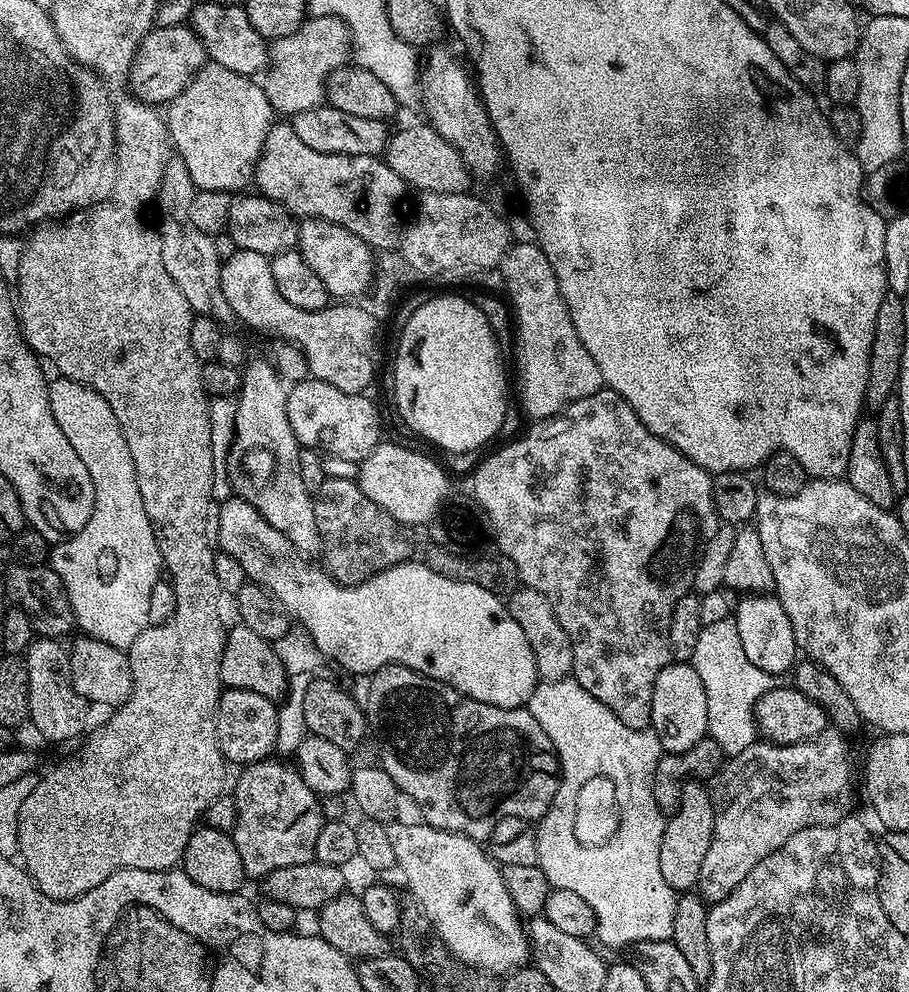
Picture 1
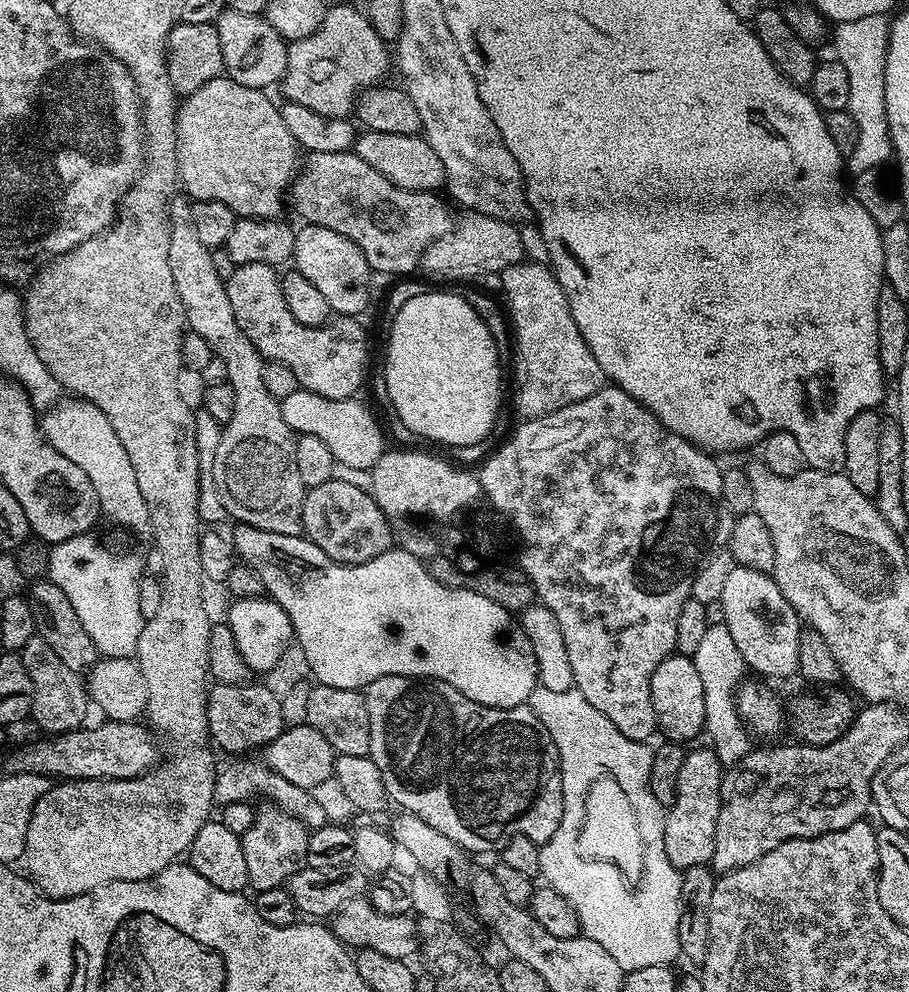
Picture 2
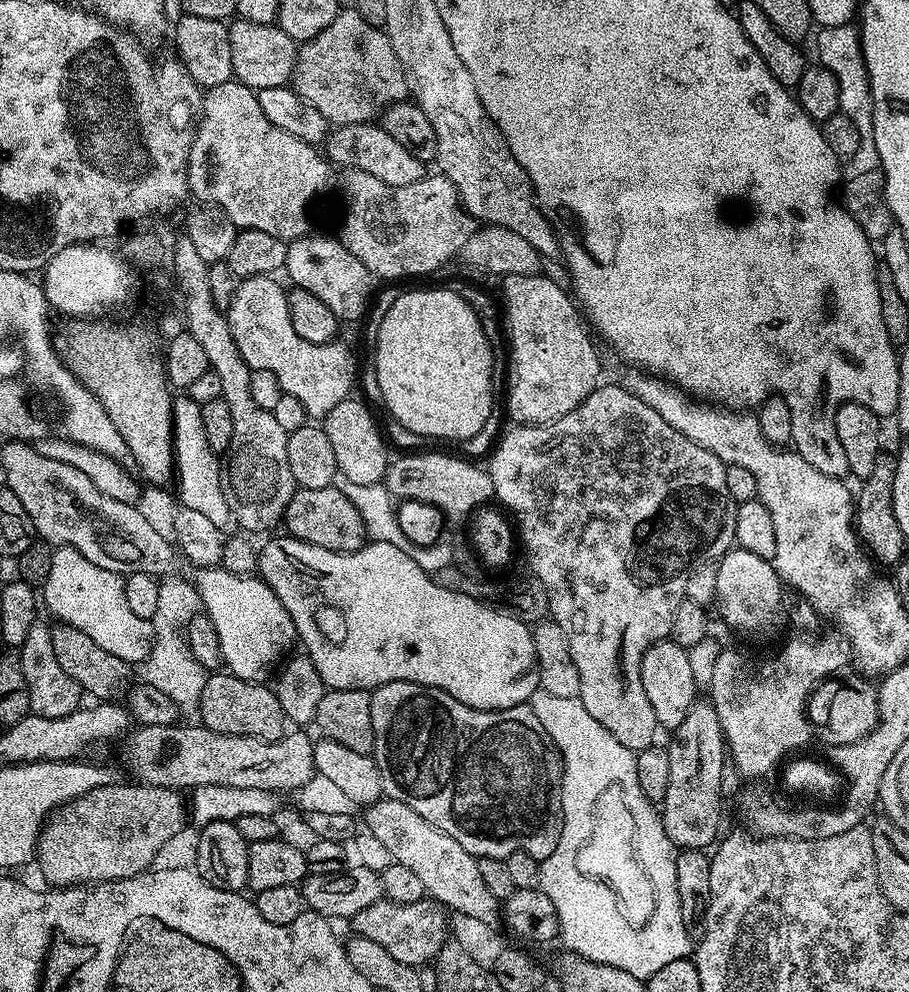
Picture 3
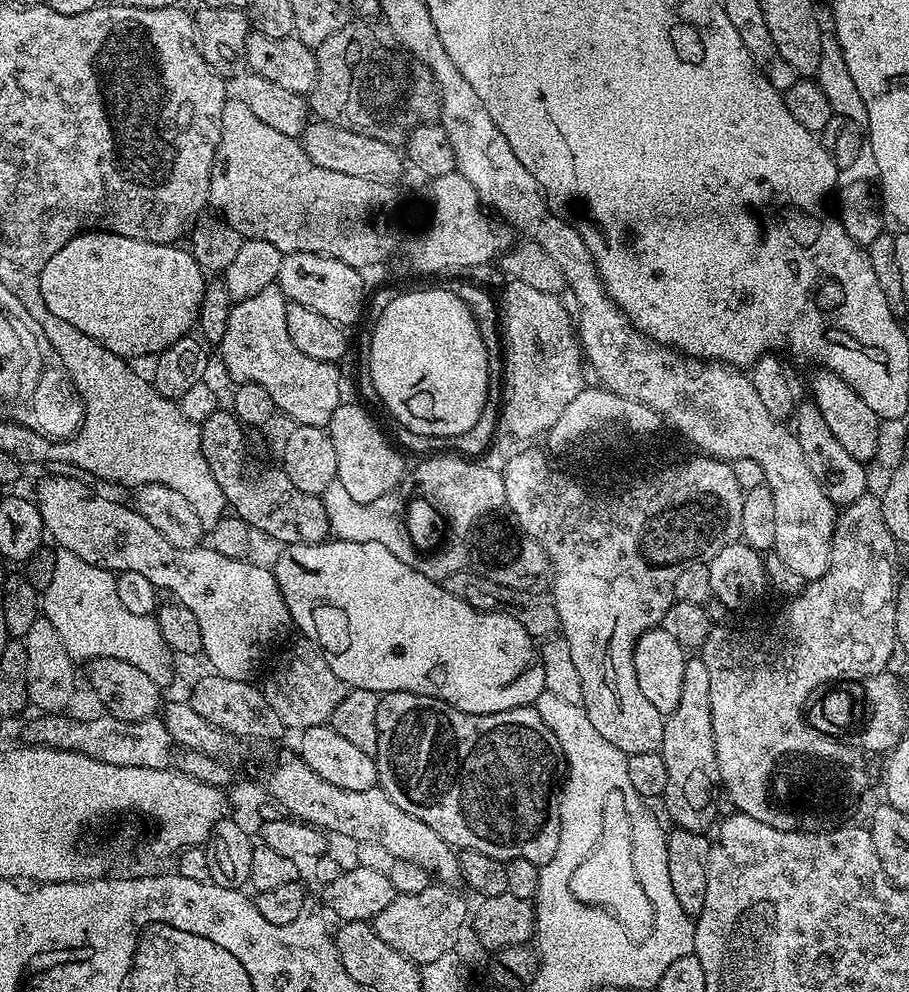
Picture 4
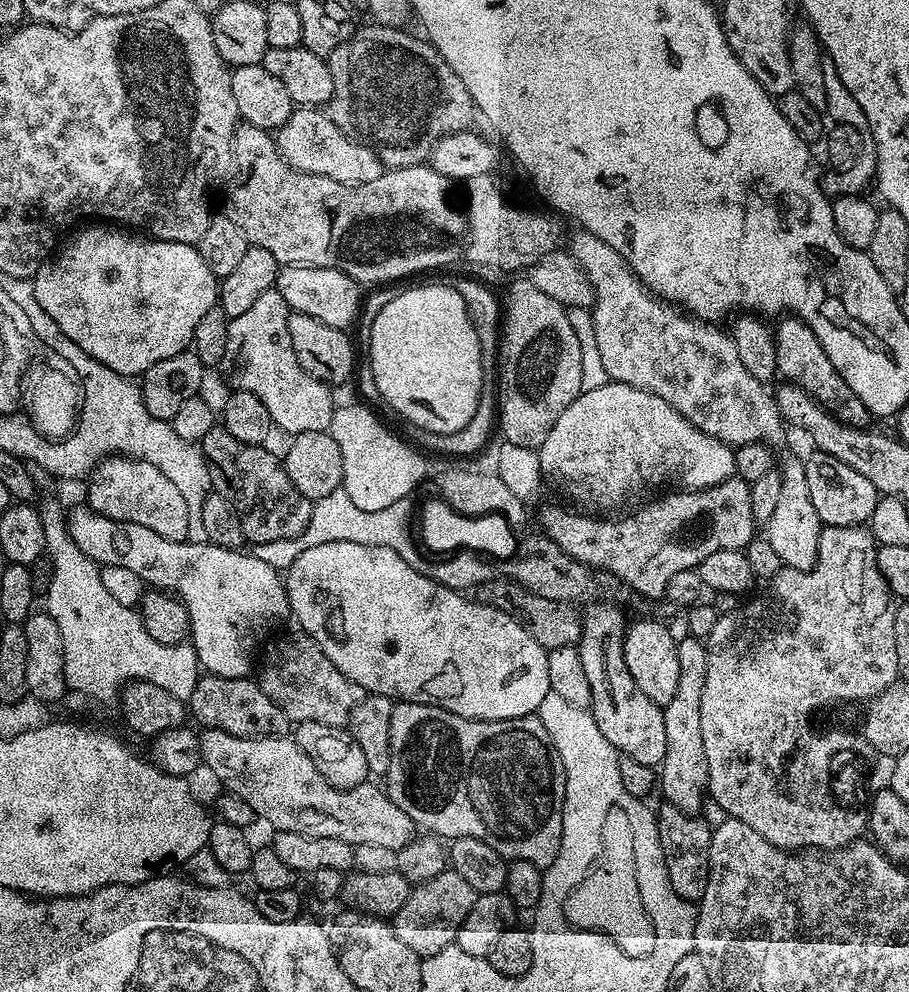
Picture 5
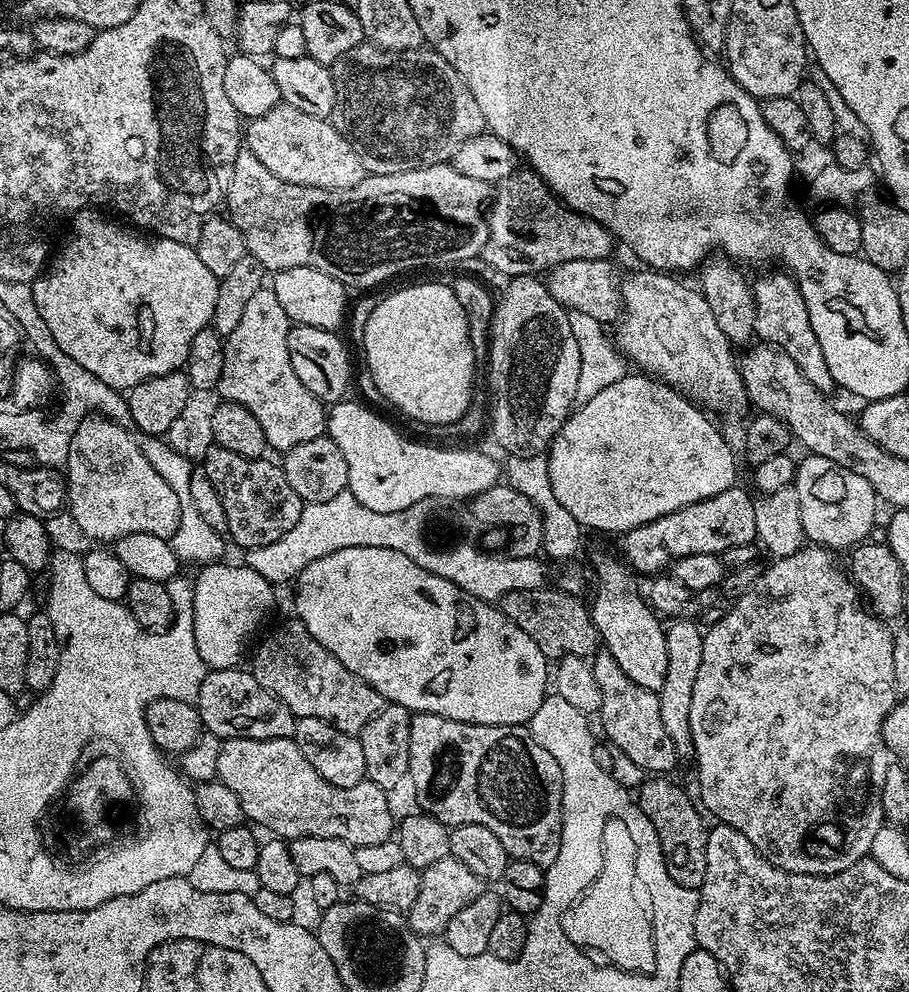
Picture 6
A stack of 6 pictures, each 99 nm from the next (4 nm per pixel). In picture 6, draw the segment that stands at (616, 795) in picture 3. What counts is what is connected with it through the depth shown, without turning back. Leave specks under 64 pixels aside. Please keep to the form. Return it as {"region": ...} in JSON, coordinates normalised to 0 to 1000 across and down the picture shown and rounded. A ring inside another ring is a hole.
{"region":[[[674,823],[662,837],[662,877],[658,885],[628,911],[617,925],[627,950],[648,961],[662,960],[672,973],[701,983],[716,983],[723,974],[719,931],[700,904],[702,895],[702,852],[684,825]]]}

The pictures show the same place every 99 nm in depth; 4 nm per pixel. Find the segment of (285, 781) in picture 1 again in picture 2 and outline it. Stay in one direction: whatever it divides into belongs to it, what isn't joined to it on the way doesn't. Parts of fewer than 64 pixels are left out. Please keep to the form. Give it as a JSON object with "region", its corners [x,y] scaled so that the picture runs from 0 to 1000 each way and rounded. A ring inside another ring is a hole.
{"region":[[[295,813],[295,816],[283,818],[282,827],[271,837],[271,841],[264,844],[266,849],[266,861],[271,864],[271,881],[273,890],[282,899],[288,897],[301,897],[311,895],[317,890],[317,886],[330,875],[338,872],[337,857],[339,856],[340,840],[333,831],[325,823],[316,823],[308,815]]]}

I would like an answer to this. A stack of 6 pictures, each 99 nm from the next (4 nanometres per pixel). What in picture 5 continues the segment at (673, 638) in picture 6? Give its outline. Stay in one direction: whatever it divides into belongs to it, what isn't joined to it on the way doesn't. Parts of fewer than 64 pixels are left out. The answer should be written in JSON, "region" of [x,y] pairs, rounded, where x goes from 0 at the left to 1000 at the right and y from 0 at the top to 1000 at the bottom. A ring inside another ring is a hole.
{"region":[[[754,640],[745,648],[746,655],[746,700],[729,711],[733,728],[733,764],[724,774],[724,794],[730,797],[729,805],[746,813],[760,823],[767,822],[777,810],[779,796],[779,773],[777,756],[772,753],[772,716],[770,705],[777,693],[778,648],[771,642]]]}

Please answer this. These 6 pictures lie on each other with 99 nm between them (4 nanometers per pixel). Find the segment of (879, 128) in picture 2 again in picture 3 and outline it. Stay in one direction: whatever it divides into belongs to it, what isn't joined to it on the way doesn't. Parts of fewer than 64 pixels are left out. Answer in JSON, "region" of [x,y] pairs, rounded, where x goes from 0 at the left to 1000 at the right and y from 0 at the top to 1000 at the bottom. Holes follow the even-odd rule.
{"region":[[[927,24],[926,26],[902,28],[897,36],[898,52],[902,55],[901,64],[909,71],[913,71],[917,79],[922,79],[924,112],[931,119],[935,119],[935,123],[939,123],[939,127],[944,127],[946,136],[944,151],[939,159],[931,162],[932,176],[957,175],[968,169],[968,160],[966,159],[966,147],[961,147],[961,103],[959,102],[959,88],[955,85],[955,73],[950,69],[946,33],[937,24]]]}

